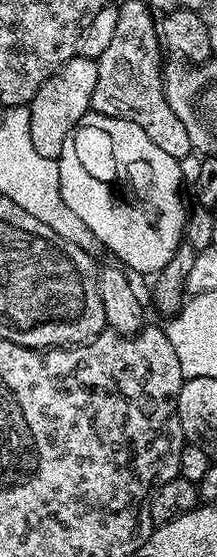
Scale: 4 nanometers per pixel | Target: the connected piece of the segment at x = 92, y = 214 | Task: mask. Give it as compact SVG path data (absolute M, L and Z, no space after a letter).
M86 115L63 142L63 150L56 162L61 183L63 202L72 213L95 234L97 244L118 256L120 263L130 273L156 274L171 262L177 247L183 243L185 232L185 204L177 191L181 188L182 165L171 154L159 150L135 122L127 122L118 116Z

